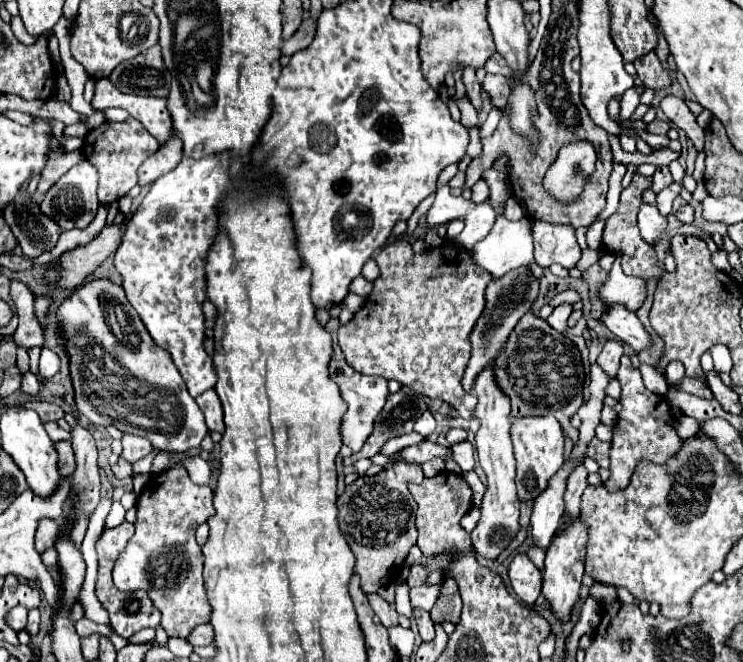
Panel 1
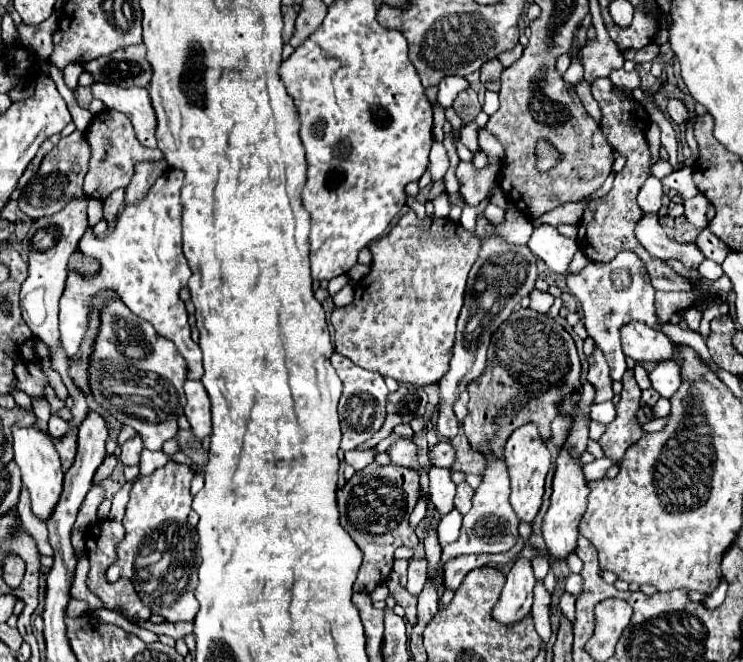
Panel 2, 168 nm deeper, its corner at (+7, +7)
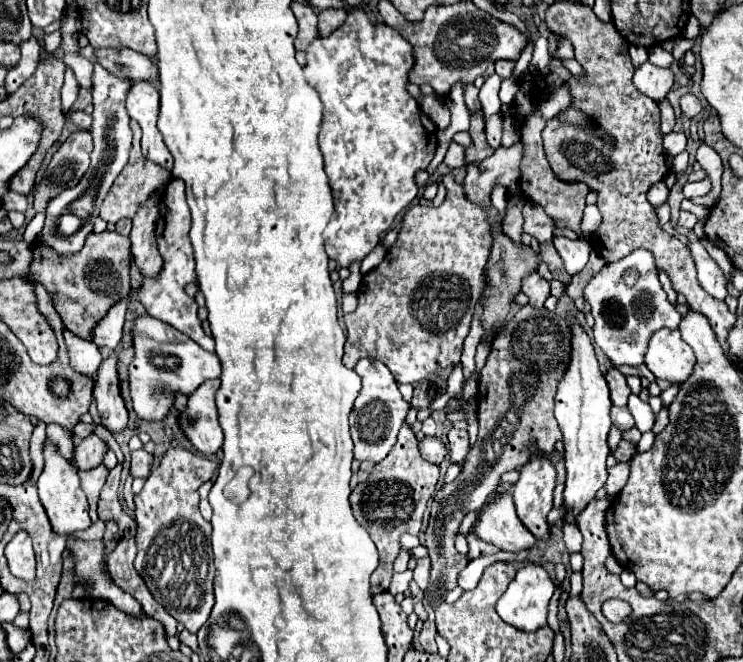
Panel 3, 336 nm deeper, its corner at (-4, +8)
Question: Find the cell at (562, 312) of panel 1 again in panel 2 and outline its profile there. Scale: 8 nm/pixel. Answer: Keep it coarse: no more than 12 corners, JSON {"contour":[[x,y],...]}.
{"contour":[[538,289],[530,293],[530,309],[548,313],[554,297],[550,293],[540,293]]}

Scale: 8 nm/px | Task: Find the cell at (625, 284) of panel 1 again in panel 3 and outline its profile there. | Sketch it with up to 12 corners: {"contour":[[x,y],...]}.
{"contour":[[651,252],[605,264],[587,284],[595,342],[615,367],[643,364],[681,314]]}

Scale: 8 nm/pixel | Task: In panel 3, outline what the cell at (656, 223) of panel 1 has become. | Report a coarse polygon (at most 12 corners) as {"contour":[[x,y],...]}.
{"contour":[[699,240],[689,244],[699,282],[717,300],[727,296],[723,272]]}

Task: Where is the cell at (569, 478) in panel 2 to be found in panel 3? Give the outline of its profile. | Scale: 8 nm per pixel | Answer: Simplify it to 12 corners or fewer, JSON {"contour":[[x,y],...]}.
{"contour":[[573,314],[557,384],[567,522],[607,480],[611,400]]}

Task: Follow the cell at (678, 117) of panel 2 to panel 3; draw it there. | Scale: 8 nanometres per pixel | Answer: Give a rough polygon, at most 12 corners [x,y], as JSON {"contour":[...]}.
{"contour":[[683,94],[679,106],[685,118],[701,112],[695,94]]}

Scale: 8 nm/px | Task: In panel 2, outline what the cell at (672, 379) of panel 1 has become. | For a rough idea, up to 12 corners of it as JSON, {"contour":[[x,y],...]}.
{"contour":[[662,361],[650,371],[652,387],[670,399],[680,387],[680,367]]}

